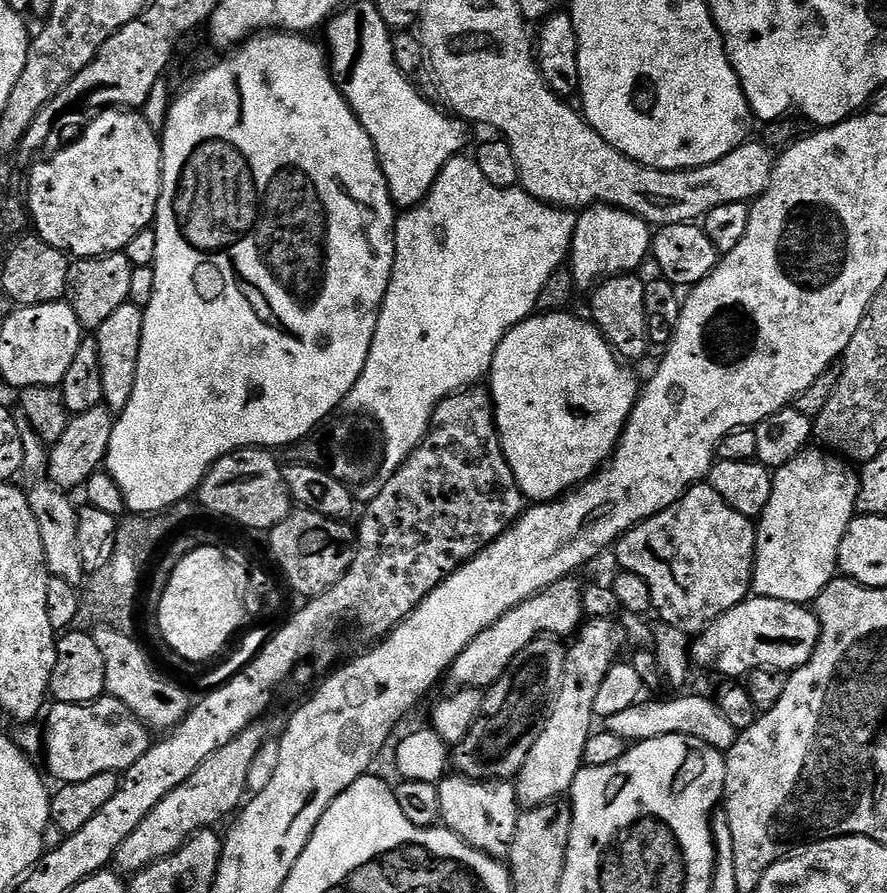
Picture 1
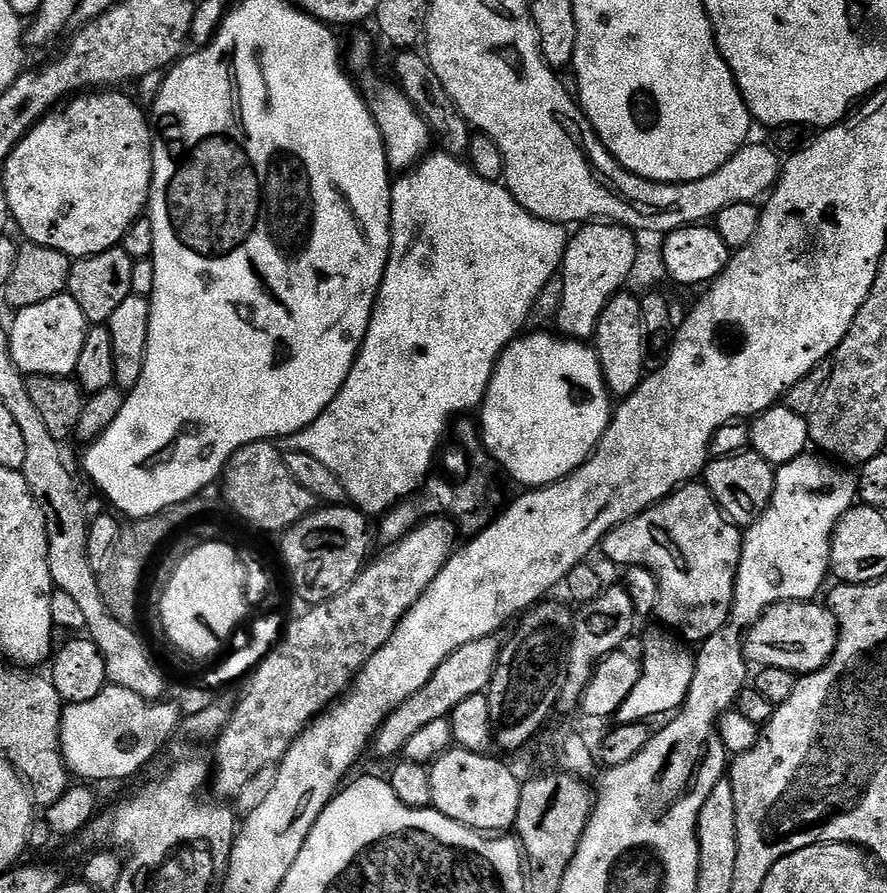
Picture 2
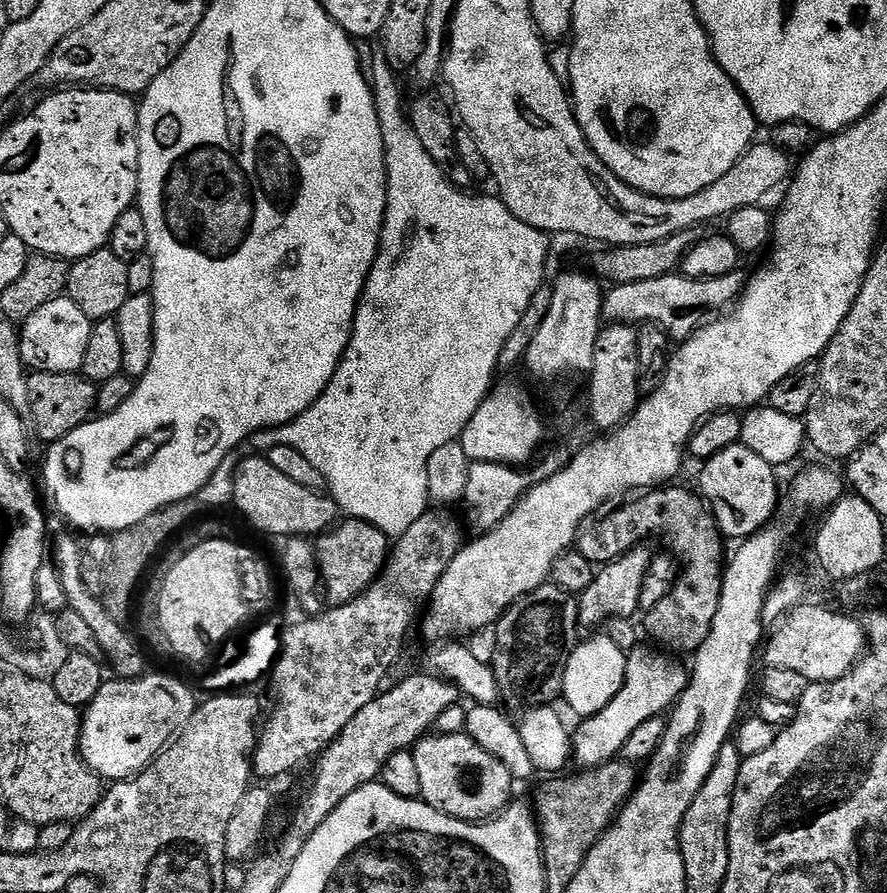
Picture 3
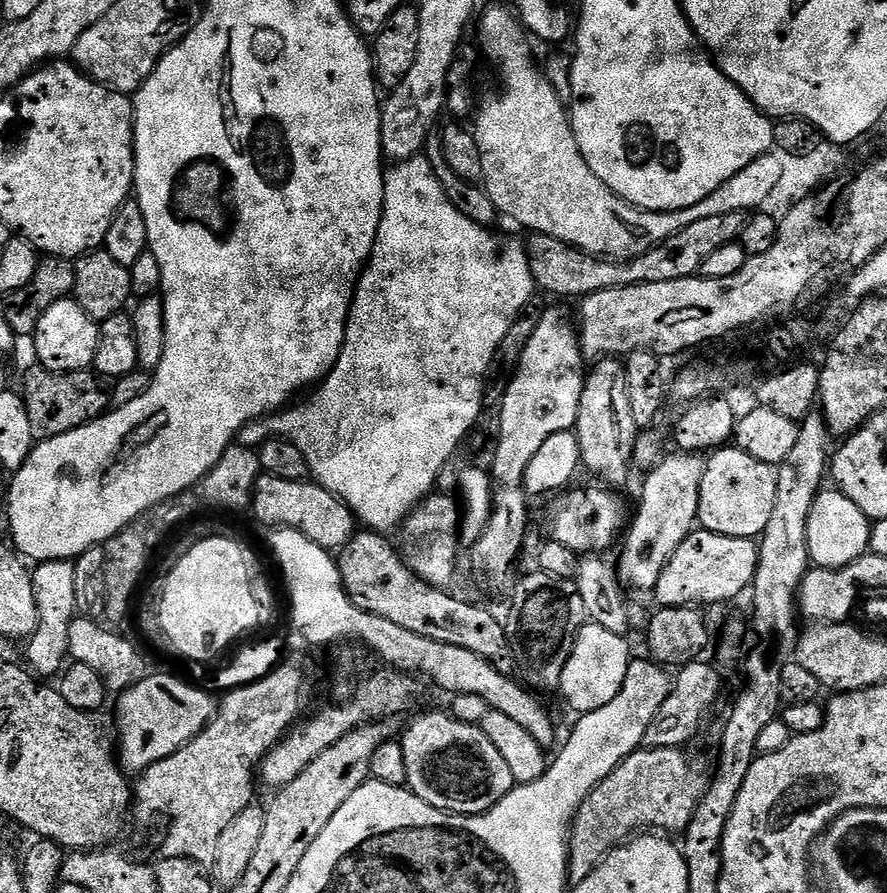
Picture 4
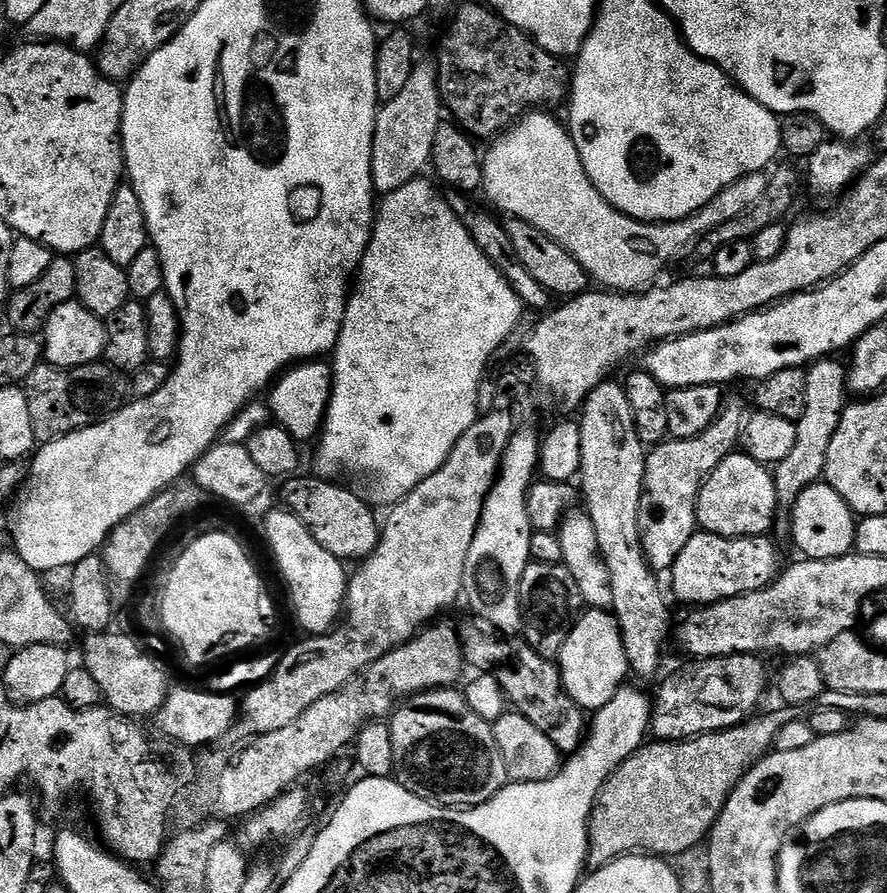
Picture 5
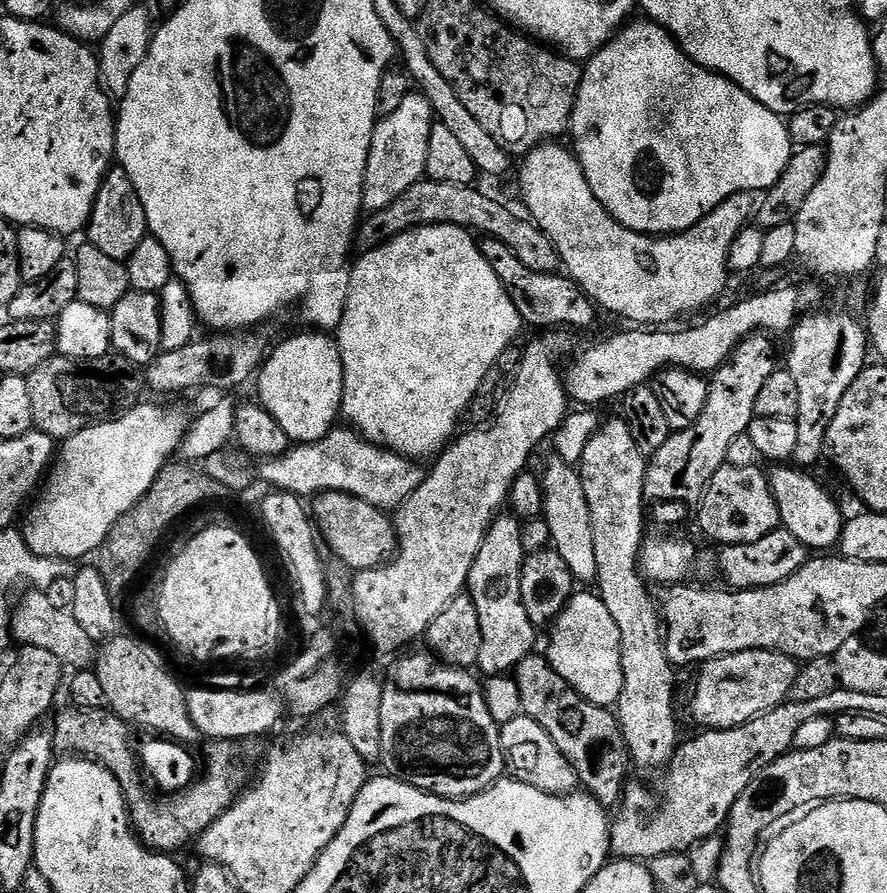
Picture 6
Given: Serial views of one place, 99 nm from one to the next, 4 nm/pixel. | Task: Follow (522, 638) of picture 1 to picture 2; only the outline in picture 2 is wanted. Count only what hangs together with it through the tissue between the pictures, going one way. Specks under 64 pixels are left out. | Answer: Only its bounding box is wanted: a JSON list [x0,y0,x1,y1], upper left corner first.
[374,635,504,756]

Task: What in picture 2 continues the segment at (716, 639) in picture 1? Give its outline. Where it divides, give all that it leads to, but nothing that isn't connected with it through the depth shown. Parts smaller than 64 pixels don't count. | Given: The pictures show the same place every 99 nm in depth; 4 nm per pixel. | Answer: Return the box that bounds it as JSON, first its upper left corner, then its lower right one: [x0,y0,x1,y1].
[743,600,838,674]

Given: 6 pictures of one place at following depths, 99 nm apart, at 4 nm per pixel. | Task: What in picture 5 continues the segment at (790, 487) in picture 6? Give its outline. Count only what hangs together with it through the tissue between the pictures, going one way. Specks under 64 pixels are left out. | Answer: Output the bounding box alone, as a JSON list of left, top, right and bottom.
[791,482,857,560]

